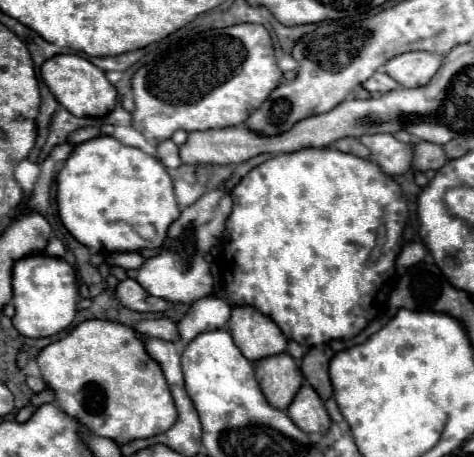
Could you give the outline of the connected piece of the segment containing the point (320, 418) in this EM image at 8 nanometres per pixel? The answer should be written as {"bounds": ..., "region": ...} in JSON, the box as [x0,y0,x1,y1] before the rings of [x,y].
{"bounds":[287,383,331,433],"region":[[[303,383],[299,387],[295,399],[287,407],[287,415],[305,433],[327,433],[331,425],[331,419],[325,411],[321,397],[309,383]]]}

